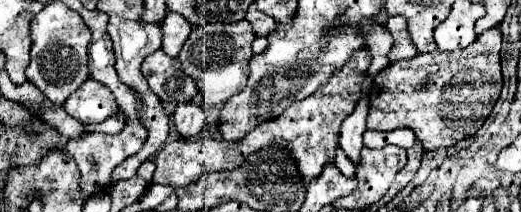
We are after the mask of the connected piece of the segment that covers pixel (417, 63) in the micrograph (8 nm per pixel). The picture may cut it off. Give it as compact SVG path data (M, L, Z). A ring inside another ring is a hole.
M492 27L492 29L490 29L490 31L484 31L484 33L482 33L482 35L480 35L480 37L478 37L478 39L476 39L476 43L472 43L472 45L470 45L470 47L466 47L466 49L460 49L460 51L452 51L452 53L448 53L448 52L445 52L445 51L434 51L434 53L421 53L421 54L418 54L418 55L417 55L417 56L415 56L415 57L414 57L414 58L412 58L412 59L410 59L410 60L401 60L401 61L396 61L396 62L394 62L394 63L391 63L391 64L390 64L390 65L389 65L389 66L388 66L388 67L386 67L386 69L384 69L384 71L380 71L380 73L378 73L378 75L376 75L376 76L375 76L375 77L374 77L374 79L373 79L373 83L372 83L372 85L371 85L371 87L370 87L370 89L369 89L369 93L370 93L370 113L368 113L368 129L376 129L376 131L392 131L392 129L398 129L398 127L410 127L410 129L412 129L412 131L414 131L414 133L416 133L416 137L418 137L418 139L420 139L420 141L422 141L422 145L424 145L424 149L438 149L438 147L452 147L452 145L454 145L454 143L456 143L456 141L460 141L460 139L464 139L464 137L470 137L470 135L474 135L474 133L476 133L476 131L478 131L478 129L480 129L480 127L482 127L482 123L484 123L484 121L486 121L486 117L488 117L488 115L490 115L490 113L492 113L492 107L494 107L494 103L496 103L496 101L498 101L498 97L500 97L500 89L502 89L502 73L500 73L500 43L502 43L502 33L500 33L500 29L498 29L498 27ZM474 107L490 107L490 113L474 113L474 111L472 111L472 109L474 109Z

